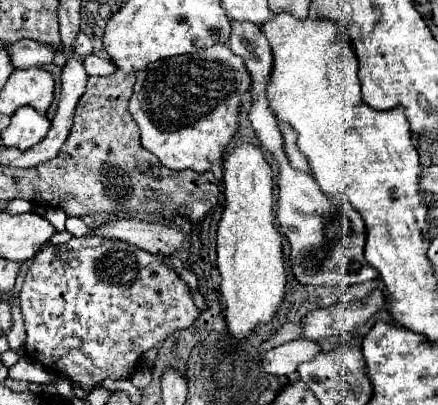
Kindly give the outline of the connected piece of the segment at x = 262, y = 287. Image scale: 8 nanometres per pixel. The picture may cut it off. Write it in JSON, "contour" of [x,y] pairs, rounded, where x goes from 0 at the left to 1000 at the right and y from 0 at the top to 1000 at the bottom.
{"contour":[[[550,356],[527,370],[514,390],[509,459],[514,459],[514,514],[495,563],[495,662],[505,672],[505,726],[514,741],[514,785],[523,835],[532,849],[564,835],[573,815],[596,795],[619,795],[628,770],[642,760],[651,731],[651,662],[646,662],[646,593],[637,568],[623,558],[623,420],[605,400],[591,360]]]}

